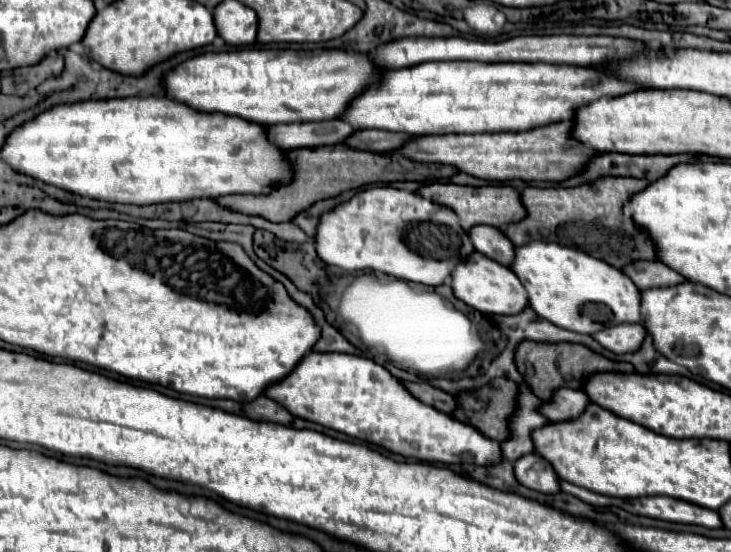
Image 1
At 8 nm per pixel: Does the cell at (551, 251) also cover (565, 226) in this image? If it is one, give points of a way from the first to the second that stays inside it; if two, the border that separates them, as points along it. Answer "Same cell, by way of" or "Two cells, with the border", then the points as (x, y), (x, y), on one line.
Two cells, with the border (514, 247), (528, 244), (530, 241), (535, 240), (557, 242), (557, 244), (578, 248), (590, 254), (593, 258), (598, 258), (615, 268), (622, 269)

